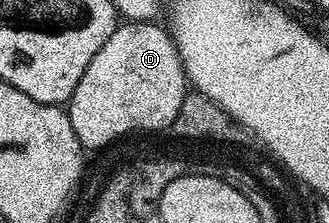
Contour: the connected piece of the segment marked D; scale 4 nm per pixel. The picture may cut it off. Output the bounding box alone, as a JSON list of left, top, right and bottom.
[67,21,187,145]

